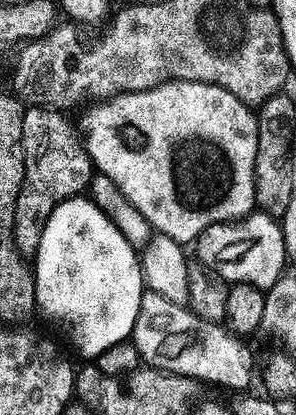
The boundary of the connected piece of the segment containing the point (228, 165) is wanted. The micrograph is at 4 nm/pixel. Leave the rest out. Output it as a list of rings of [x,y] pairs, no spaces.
[[[174,82],[146,92],[124,92],[98,104],[101,104],[98,108],[86,110],[81,128],[79,124],[85,150],[93,159],[94,169],[119,186],[135,210],[147,218],[154,233],[189,246],[209,227],[244,220],[257,208],[257,151],[261,130],[254,109],[235,98],[235,94],[210,84]]]

